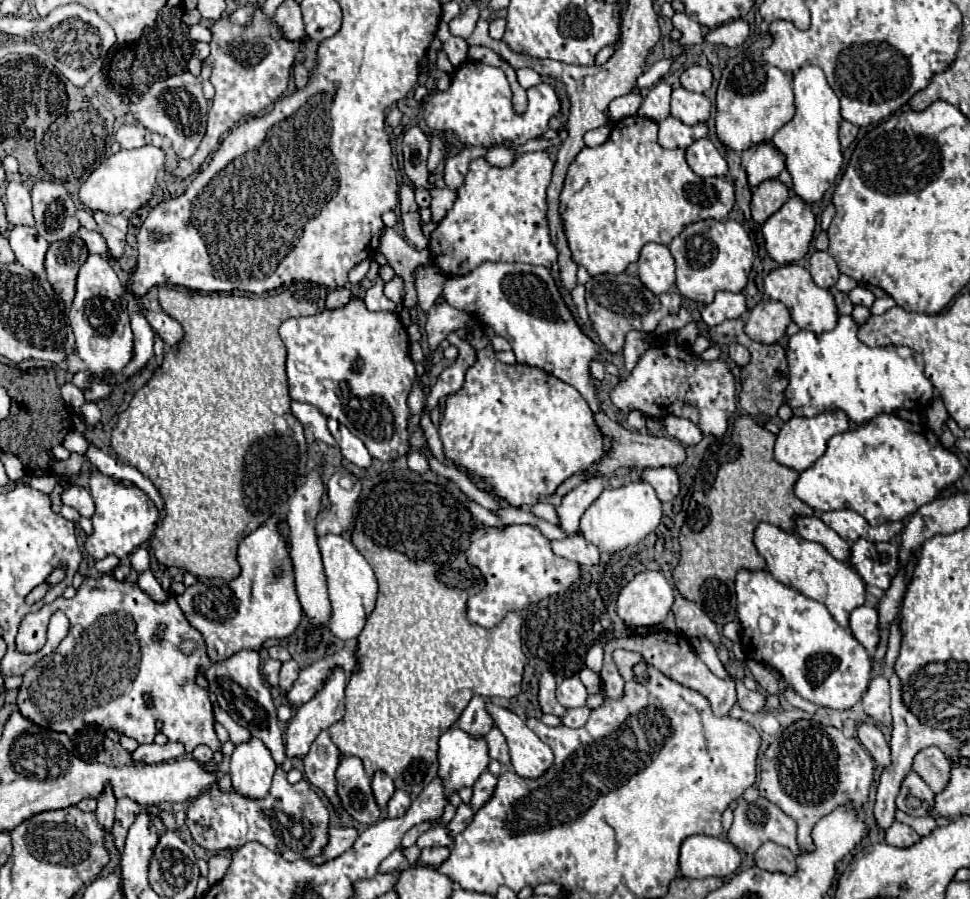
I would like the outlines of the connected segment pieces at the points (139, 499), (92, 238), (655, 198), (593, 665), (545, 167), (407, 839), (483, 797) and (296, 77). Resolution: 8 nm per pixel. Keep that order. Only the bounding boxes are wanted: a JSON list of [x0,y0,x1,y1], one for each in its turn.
[[85,472,157,560],[79,228,109,260],[561,116,733,276],[585,643,603,673],[429,152,557,278],[401,822,431,848],[471,772,497,810],[293,62,309,88]]

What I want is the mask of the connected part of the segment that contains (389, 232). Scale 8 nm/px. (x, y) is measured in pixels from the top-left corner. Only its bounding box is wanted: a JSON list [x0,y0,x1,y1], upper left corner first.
[379,228,427,284]

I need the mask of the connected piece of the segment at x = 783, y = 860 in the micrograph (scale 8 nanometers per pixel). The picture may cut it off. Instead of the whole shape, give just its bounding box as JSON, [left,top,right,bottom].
[755,842,795,874]

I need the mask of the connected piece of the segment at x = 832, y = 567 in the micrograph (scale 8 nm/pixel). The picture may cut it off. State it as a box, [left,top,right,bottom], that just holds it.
[755,522,865,628]

